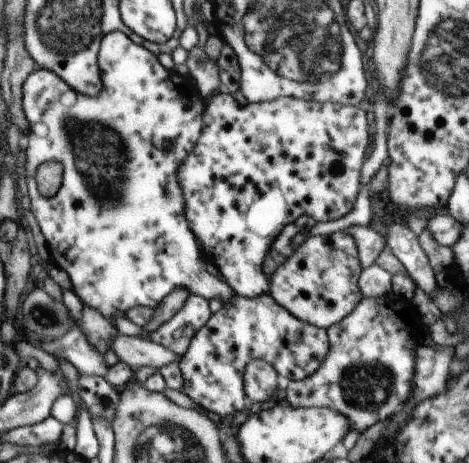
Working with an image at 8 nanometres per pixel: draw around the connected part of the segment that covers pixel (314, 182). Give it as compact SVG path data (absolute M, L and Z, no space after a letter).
M224 90L207 100L199 138L177 170L178 185L189 230L235 294L256 297L268 292L264 260L276 236L289 223L303 215L316 223L337 220L353 208L367 144L367 122L361 106L300 101L291 97L240 105Z

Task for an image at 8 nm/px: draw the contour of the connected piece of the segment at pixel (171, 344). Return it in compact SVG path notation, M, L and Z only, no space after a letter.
M189 293L181 307L167 322L148 335L149 340L164 345L177 357L187 348L192 334L208 321L210 302L198 294Z

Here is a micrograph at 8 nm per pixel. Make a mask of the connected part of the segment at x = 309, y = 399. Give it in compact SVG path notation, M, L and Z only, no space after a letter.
M393 292L377 298L362 298L354 310L339 323L327 327L331 350L321 367L302 381L289 381L285 389L285 400L293 408L327 407L349 420L350 431L362 433L375 422L388 419L397 406L405 404L412 394L415 379L415 336L423 331L413 319L410 302Z

